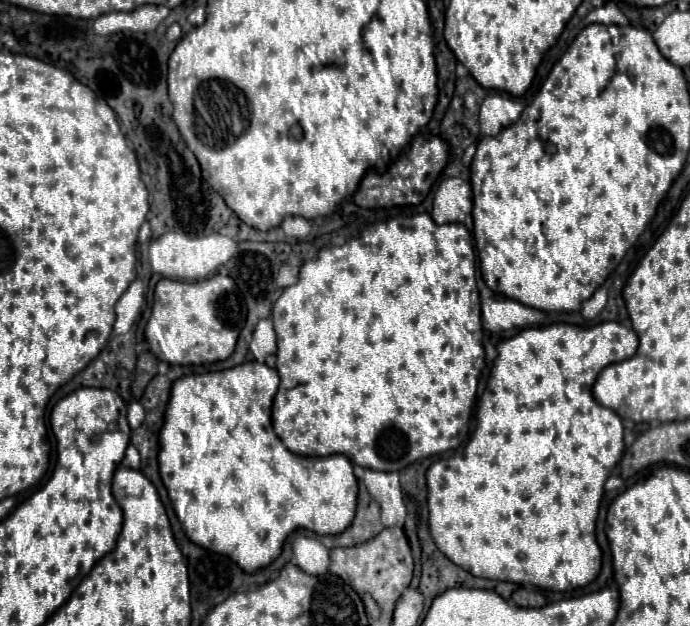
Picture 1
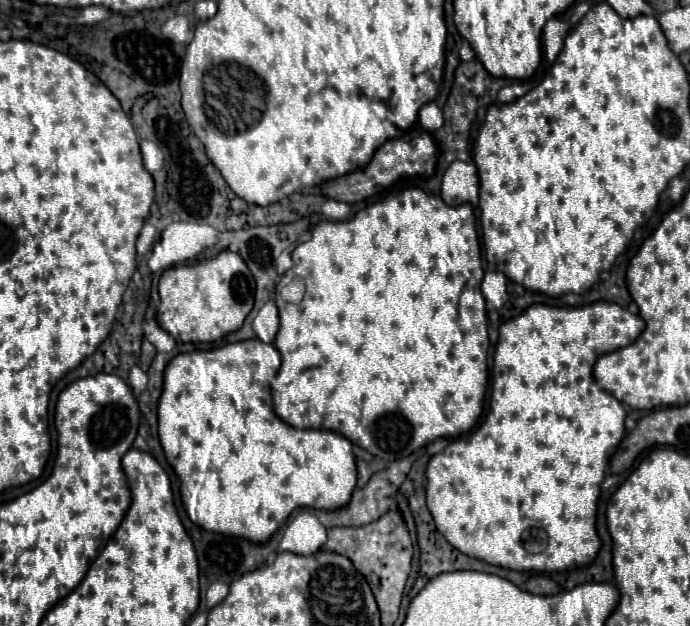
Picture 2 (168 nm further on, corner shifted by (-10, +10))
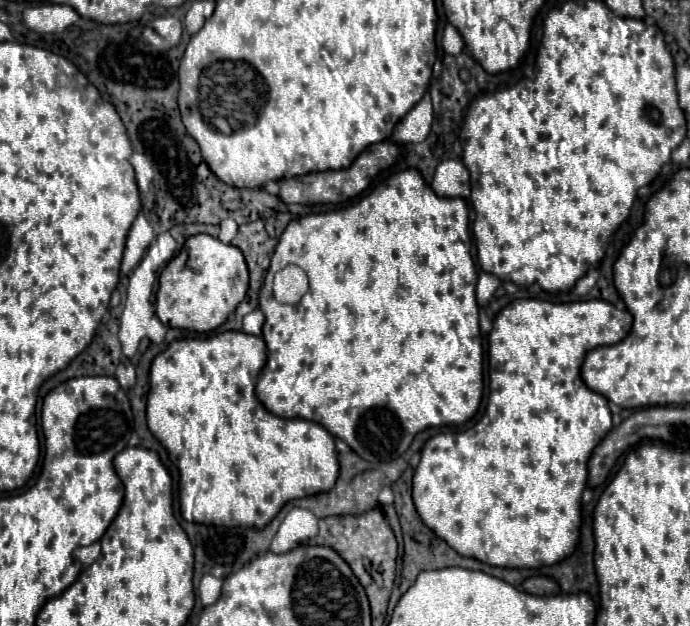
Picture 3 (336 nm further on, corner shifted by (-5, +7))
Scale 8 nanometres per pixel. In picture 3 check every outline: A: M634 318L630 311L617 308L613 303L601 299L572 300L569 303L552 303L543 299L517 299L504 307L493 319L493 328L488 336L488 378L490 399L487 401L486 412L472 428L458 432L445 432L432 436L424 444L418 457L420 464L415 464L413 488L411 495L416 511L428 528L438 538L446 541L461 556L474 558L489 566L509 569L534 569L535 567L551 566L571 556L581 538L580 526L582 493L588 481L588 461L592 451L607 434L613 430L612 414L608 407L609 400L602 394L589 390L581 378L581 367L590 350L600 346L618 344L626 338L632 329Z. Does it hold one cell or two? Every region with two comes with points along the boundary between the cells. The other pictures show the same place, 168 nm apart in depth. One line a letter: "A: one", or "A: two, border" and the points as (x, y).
A: one

